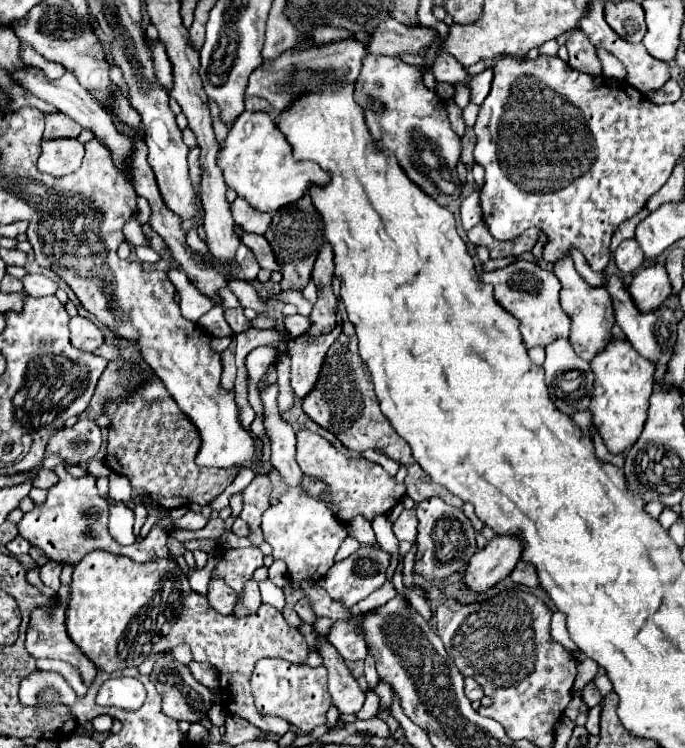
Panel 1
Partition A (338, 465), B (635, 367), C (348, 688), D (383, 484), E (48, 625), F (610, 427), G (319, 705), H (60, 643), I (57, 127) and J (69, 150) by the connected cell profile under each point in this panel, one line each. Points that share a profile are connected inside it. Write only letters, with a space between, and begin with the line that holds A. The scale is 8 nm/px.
A D
B F
C
E H
G
I
J

